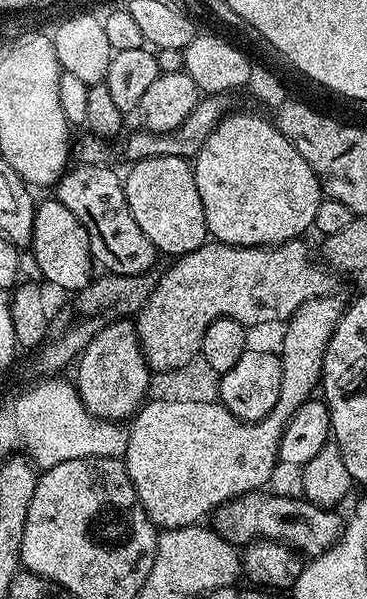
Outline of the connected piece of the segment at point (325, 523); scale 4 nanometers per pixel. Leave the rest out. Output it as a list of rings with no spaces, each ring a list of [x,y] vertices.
[[[256,492],[254,494],[242,494],[239,498],[230,498],[227,502],[223,502],[213,511],[213,529],[215,533],[220,534],[227,542],[232,542],[235,547],[243,548],[248,544],[262,539],[270,539],[283,543],[287,547],[291,547],[308,558],[316,558],[318,554],[325,553],[331,545],[339,539],[343,533],[345,525],[344,515],[335,514],[334,509],[315,506],[313,503],[304,500],[302,497],[296,498],[270,498],[267,492]]]

